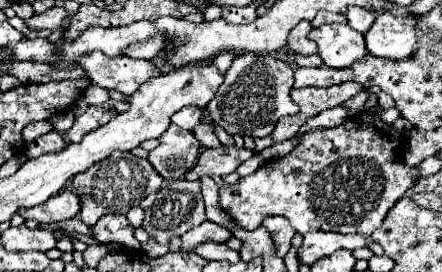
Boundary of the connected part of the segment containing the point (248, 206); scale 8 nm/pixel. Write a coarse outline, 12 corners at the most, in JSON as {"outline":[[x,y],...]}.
{"outline":[[376,105],[220,189],[238,227],[372,235],[418,179]]}

